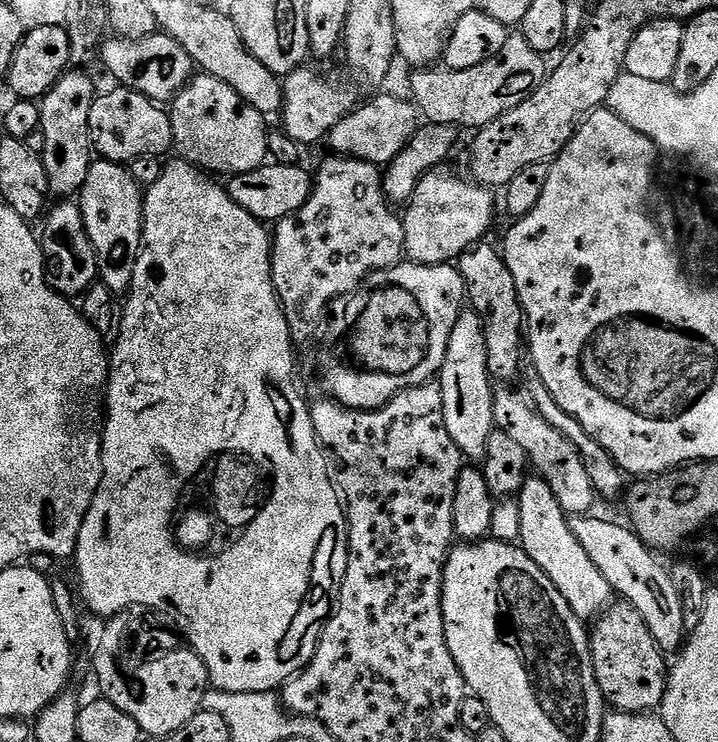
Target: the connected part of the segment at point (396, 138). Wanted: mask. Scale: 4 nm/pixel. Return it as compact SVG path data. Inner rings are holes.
M376 94L367 102L361 103L352 109L346 118L342 118L342 122L338 122L338 126L334 126L328 132L326 141L327 147L332 147L331 151L338 156L347 156L353 160L361 160L362 162L370 162L377 166L386 166L394 158L398 158L398 154L402 154L402 150L406 150L406 146L412 138L414 138L418 129L418 109L415 104L407 99L399 100L396 96L384 96L385 94Z

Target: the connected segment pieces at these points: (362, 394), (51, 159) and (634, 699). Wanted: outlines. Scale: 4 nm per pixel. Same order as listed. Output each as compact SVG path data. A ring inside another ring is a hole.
M401 262L392 268L387 268L381 272L373 272L355 292L351 293L350 301L352 305L345 310L343 303L337 302L331 305L331 315L336 315L332 320L332 329L328 336L332 339L332 348L337 352L337 356L332 360L332 352L324 348L320 352L320 376L324 379L324 388L329 397L336 403L344 405L348 410L359 410L361 412L371 412L373 408L380 408L384 404L390 403L400 392L405 392L408 388L417 388L429 383L439 373L442 362L446 358L446 350L450 342L450 334L454 334L454 322L458 322L460 313L466 308L466 289L464 286L463 274L455 263L451 264L414 264L411 262Z
M69 70L56 85L39 101L39 131L44 139L42 159L46 166L48 191L56 198L72 198L86 182L94 159L90 138L90 106L96 100L98 89L92 85L89 73L84 70Z
M613 603L595 617L590 628L590 643L598 686L615 711L651 713L659 709L668 681L666 656L654 642L654 634L650 634L642 614L638 614L632 604Z

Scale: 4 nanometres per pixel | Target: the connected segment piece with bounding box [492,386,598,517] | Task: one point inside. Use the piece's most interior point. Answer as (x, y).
(552, 457)

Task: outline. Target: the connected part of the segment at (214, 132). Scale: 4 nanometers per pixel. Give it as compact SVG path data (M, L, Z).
M193 75L188 85L170 101L172 142L179 159L209 173L249 172L269 159L269 121L250 106L226 82L213 76Z

